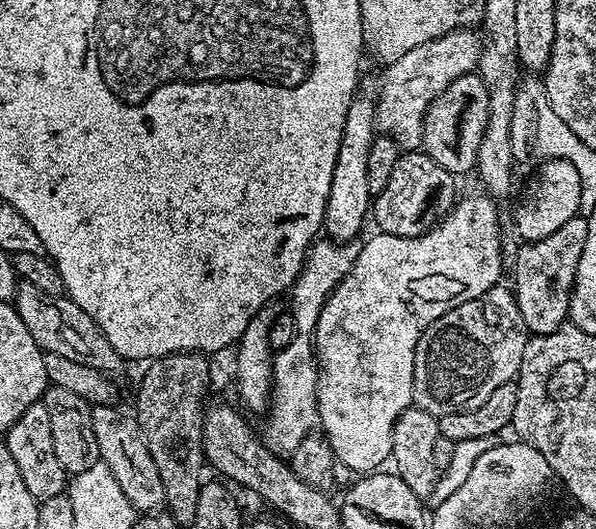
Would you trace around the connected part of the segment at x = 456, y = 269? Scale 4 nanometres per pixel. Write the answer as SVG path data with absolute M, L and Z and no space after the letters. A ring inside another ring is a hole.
M461 196L456 204L453 205L452 210L443 219L437 220L429 228L428 232L423 233L420 237L403 237L402 235L390 235L379 231L373 232L373 237L364 246L359 246L349 273L342 278L332 290L332 293L325 299L325 305L321 309L321 314L318 315L314 338L314 348L318 362L318 376L316 379L316 406L320 412L318 425L322 430L323 436L327 437L337 462L351 469L353 474L367 475L379 470L383 466L380 464L384 460L387 462L392 456L392 432L394 431L395 421L412 405L414 355L418 347L418 339L422 339L426 327L430 327L430 323L434 323L438 319L442 319L442 315L446 315L446 311L450 311L470 299L478 299L478 295L490 291L490 287L494 287L501 280L500 268L506 264L506 258L502 252L500 215L496 211L497 202L491 196L483 196Z

